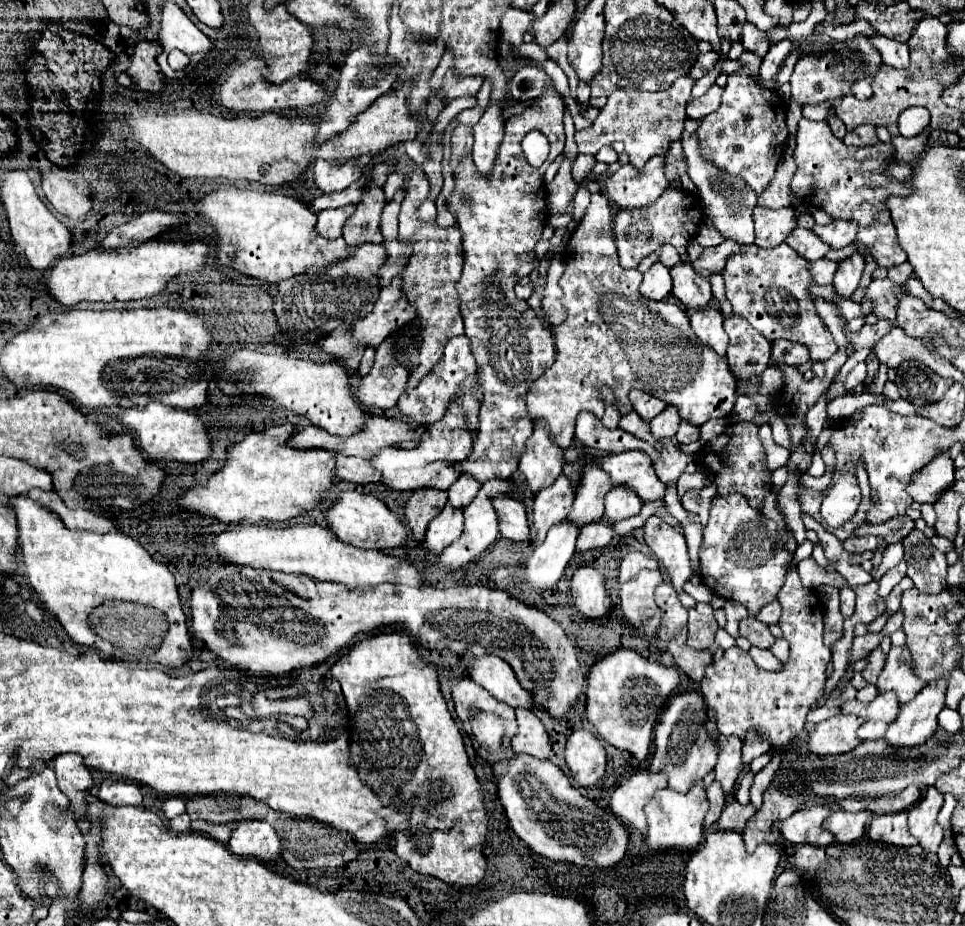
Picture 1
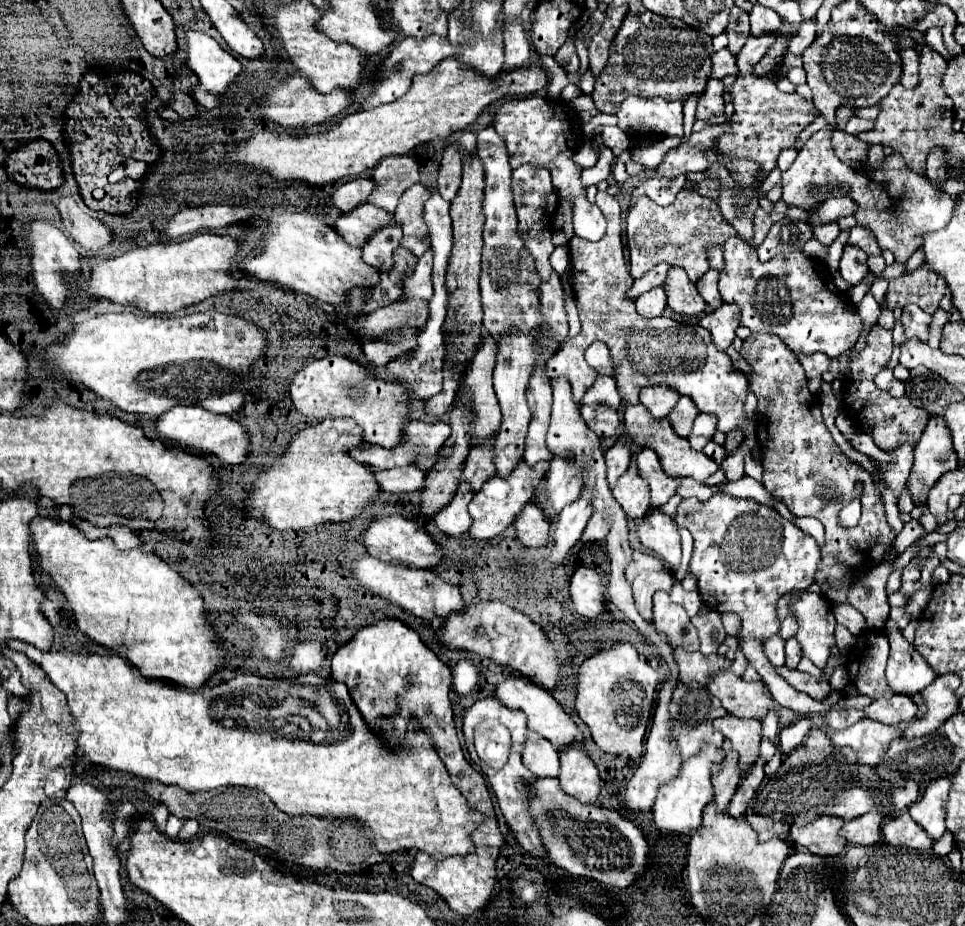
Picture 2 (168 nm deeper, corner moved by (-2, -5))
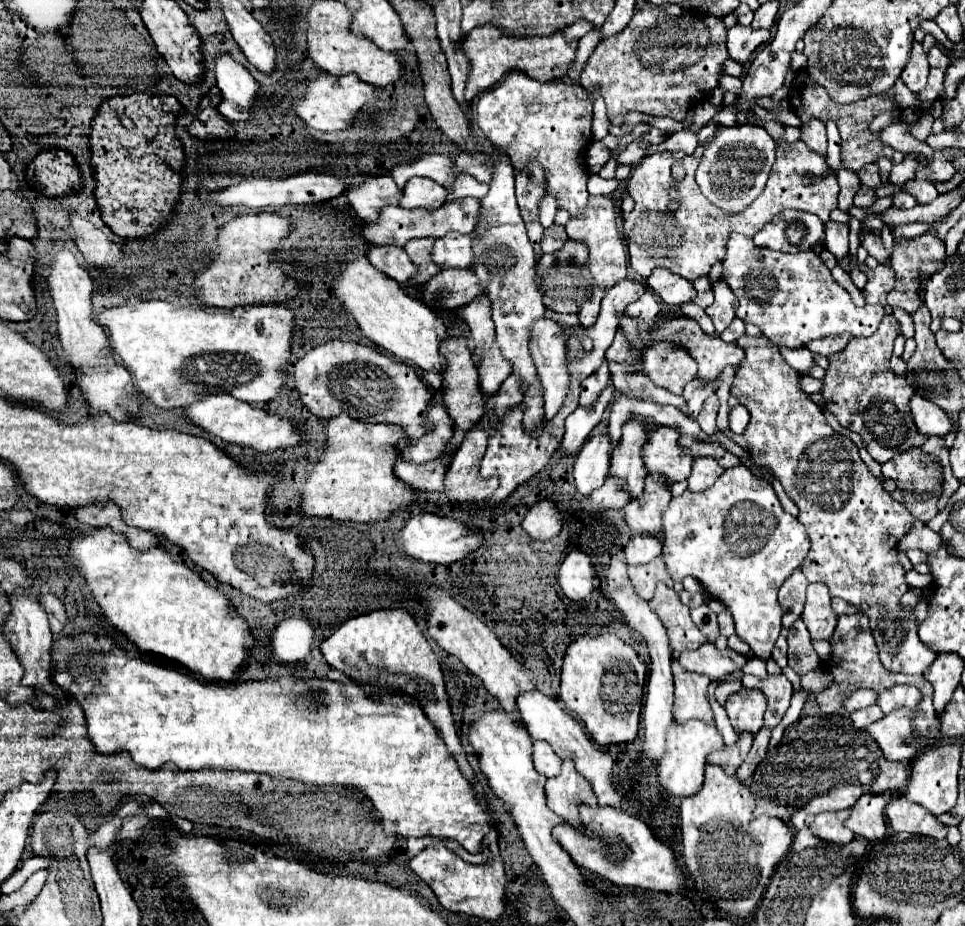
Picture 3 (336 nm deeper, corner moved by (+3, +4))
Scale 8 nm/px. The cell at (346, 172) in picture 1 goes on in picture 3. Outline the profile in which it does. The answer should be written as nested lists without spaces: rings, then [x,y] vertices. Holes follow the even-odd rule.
[[[390,175],[370,177],[364,185],[358,185],[346,193],[350,205],[364,221],[378,221],[380,209],[386,205],[398,205],[402,199],[402,191],[396,187]]]

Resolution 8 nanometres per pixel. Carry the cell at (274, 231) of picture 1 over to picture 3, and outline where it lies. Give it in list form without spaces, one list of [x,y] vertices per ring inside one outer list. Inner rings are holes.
[[[358,255],[354,263],[346,265],[334,293],[344,309],[356,319],[362,335],[368,337],[374,345],[400,361],[408,361],[414,367],[432,373],[444,373],[446,359],[440,353],[440,347],[448,337],[444,321],[424,303],[406,297],[396,281],[390,281],[390,277],[378,273],[368,263],[366,255]]]

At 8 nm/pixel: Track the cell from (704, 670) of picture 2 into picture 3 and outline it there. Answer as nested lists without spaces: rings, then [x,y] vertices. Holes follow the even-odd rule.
[[[706,643],[694,651],[678,653],[676,659],[686,671],[702,673],[702,675],[710,677],[712,681],[716,681],[716,679],[720,679],[732,671],[738,671],[746,665],[746,655],[736,653],[728,647],[716,649],[714,643]]]

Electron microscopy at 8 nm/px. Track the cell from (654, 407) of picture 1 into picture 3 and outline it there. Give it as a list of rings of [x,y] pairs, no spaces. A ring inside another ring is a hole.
[[[660,341],[646,349],[644,371],[654,381],[654,385],[682,395],[686,383],[696,377],[698,365],[694,357],[690,357],[690,353],[680,345]]]

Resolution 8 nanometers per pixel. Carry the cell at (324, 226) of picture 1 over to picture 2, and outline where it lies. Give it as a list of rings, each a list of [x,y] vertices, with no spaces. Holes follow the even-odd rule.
[[[361,204],[355,210],[341,214],[335,222],[335,232],[349,244],[355,248],[361,248],[367,234],[371,232],[371,228],[375,226],[383,226],[383,224],[397,224],[393,222],[393,214],[379,210],[371,204]]]

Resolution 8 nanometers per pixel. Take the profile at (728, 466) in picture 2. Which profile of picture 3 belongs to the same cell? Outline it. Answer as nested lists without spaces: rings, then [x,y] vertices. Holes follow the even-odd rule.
[[[748,467],[726,469],[718,481],[702,491],[684,491],[680,497],[672,497],[666,513],[664,513],[664,563],[674,581],[682,581],[686,575],[692,575],[700,581],[704,591],[708,591],[714,599],[722,601],[736,623],[736,635],[750,645],[752,653],[760,659],[768,659],[774,643],[782,629],[782,607],[778,605],[778,589],[780,585],[802,565],[806,553],[810,549],[810,541],[806,537],[806,529],[798,523],[796,517],[788,515],[774,489],[772,483],[756,477]]]

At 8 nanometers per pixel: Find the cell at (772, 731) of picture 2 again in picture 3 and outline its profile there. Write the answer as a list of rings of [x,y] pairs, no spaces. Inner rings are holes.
[[[750,657],[742,671],[750,673],[750,675],[756,675],[756,677],[768,677],[768,673],[766,673],[766,661],[762,661],[758,657]]]

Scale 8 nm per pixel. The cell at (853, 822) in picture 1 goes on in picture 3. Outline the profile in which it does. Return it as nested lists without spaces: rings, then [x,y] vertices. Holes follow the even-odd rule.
[[[864,793],[858,803],[850,809],[852,815],[846,821],[846,827],[852,829],[856,835],[862,835],[870,841],[880,841],[886,835],[886,817],[884,809],[890,803],[892,793]]]

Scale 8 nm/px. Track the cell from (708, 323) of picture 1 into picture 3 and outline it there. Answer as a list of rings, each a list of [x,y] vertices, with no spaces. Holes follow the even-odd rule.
[[[724,281],[712,283],[712,291],[714,291],[714,303],[706,309],[706,315],[712,319],[716,335],[720,335],[736,317],[738,299]]]

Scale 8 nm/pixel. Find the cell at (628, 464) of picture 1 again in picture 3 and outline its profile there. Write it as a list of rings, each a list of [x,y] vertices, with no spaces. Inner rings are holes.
[[[656,427],[642,451],[648,471],[666,475],[668,483],[688,479],[694,463],[694,457],[688,451],[682,451],[678,439],[680,433],[674,427]]]

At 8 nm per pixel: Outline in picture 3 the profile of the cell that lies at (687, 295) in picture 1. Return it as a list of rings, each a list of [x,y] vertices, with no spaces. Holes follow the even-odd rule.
[[[654,269],[654,273],[648,277],[648,285],[668,305],[682,305],[686,301],[692,301],[694,297],[692,283],[670,273],[668,269]]]

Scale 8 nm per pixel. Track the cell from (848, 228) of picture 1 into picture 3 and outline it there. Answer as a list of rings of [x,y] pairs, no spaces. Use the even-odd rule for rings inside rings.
[[[868,233],[866,239],[862,239],[862,245],[866,247],[866,251],[868,251],[878,263],[882,263],[882,265],[888,263],[888,251],[886,251],[886,247],[884,247],[880,235],[876,235],[876,233]]]

